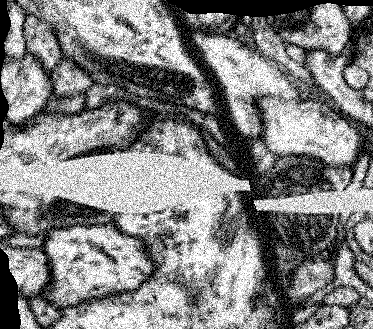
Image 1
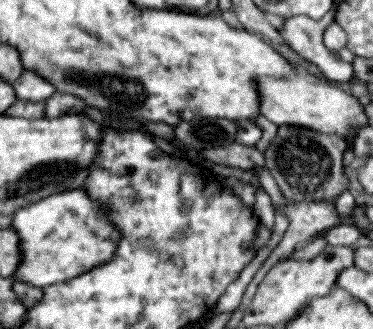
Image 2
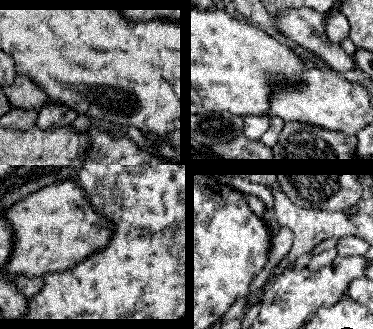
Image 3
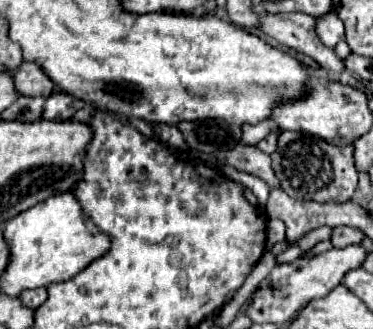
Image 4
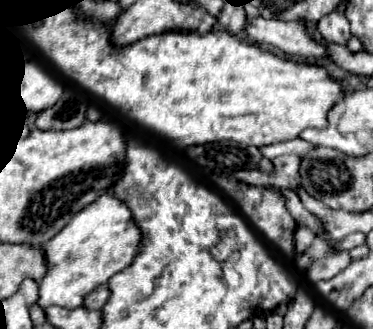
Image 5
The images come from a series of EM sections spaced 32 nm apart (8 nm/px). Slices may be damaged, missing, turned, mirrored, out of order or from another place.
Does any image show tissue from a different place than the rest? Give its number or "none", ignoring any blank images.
none

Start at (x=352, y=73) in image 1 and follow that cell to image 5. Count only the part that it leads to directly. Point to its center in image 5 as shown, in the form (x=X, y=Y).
(x=334, y=27)

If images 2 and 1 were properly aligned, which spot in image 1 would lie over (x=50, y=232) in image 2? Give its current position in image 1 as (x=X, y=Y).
(x=75, y=258)

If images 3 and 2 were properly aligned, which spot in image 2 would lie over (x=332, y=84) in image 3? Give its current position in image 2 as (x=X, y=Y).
(x=328, y=90)

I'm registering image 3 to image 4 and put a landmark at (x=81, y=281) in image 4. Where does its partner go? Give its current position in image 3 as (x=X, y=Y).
(x=79, y=270)

